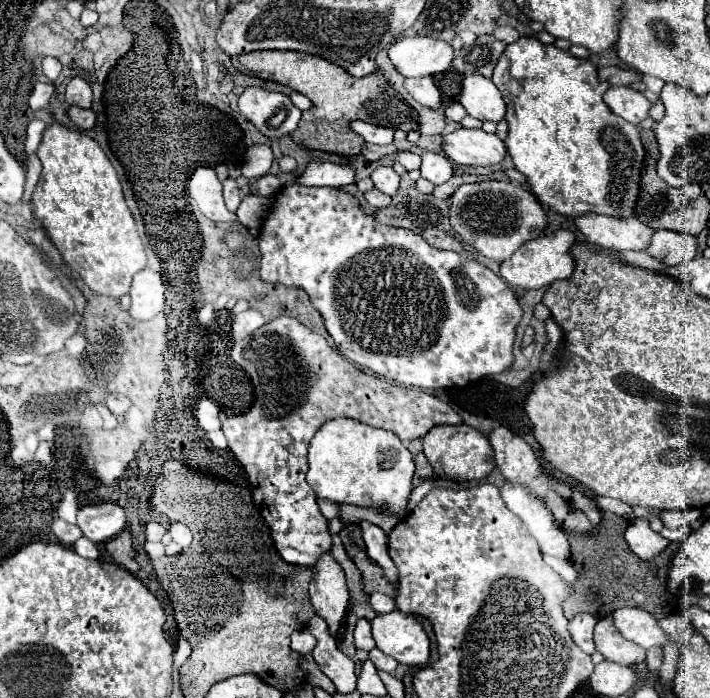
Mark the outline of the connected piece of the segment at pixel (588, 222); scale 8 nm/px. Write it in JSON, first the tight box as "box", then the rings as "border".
{"box":[576,215,656,251],"border":[[[582,215],[576,227],[594,245],[614,251],[646,251],[650,237],[656,233],[636,219],[614,219],[606,215]]]}

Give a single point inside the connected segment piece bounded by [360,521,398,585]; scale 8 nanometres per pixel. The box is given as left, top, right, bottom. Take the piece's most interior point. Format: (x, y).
(374, 537)

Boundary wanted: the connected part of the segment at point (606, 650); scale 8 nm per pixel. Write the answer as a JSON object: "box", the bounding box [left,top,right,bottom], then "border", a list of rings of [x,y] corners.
{"box":[594,615,646,665],"border":[[[610,615],[602,617],[594,629],[594,643],[596,651],[600,651],[608,661],[636,665],[646,659],[646,651],[642,647],[626,641],[618,629],[614,627],[614,619]]]}

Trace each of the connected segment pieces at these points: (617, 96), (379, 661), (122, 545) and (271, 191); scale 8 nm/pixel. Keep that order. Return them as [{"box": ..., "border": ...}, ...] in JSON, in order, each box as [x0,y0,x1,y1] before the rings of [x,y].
[{"box":[604,87,652,127],"border":[[[610,87],[604,93],[604,103],[610,107],[610,111],[614,111],[614,115],[636,127],[648,117],[648,109],[652,107],[652,103],[640,91],[630,87]]]},{"box":[368,649,396,673],"border":[[[372,649],[370,653],[368,653],[368,657],[370,657],[370,661],[374,663],[374,667],[378,669],[378,671],[386,671],[386,673],[394,673],[394,669],[396,669],[396,659],[392,659],[392,657],[388,657],[388,655],[384,655],[382,651],[378,651],[378,649]]]},{"box":[106,533,138,573],"border":[[[120,533],[114,539],[110,539],[106,543],[106,551],[114,557],[114,561],[118,565],[122,565],[124,569],[134,573],[138,563],[134,561],[134,547],[132,547],[132,535],[130,533]]]},{"box":[250,173,282,195],"border":[[[270,173],[260,177],[256,183],[250,185],[250,191],[258,193],[258,195],[276,195],[280,189],[282,189],[282,181]]]}]

